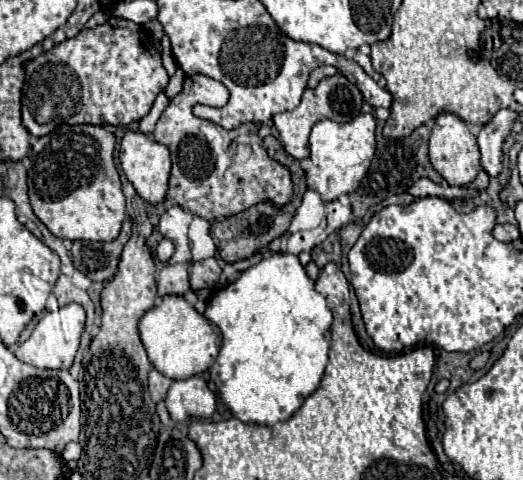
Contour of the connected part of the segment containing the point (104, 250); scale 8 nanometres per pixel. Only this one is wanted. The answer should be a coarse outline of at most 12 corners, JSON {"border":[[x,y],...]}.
{"border":[[132,220],[112,242],[76,240],[74,266],[94,282],[118,270]]}

